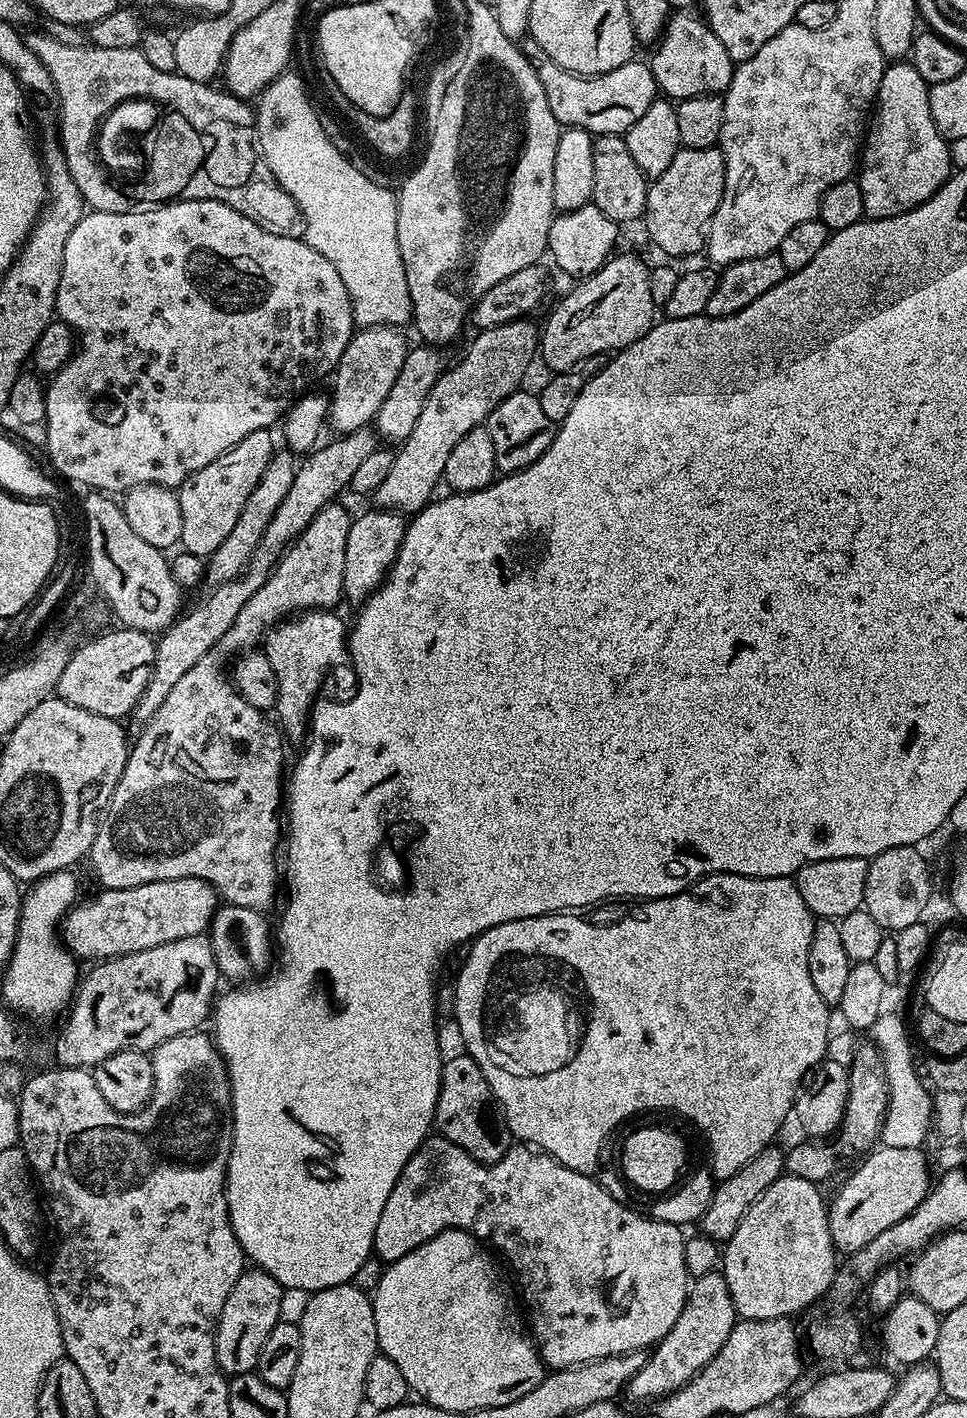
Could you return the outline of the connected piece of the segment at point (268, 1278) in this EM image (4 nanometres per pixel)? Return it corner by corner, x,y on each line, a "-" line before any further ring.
257,1268
245,1269
234,1284
216,1324
216,1361
225,1375
253,1371
263,1342
280,1320
283,1288
273,1276

